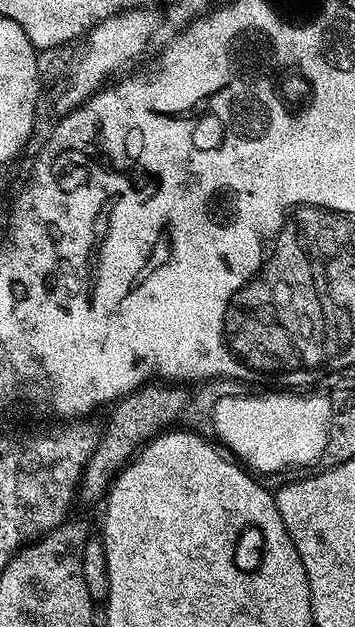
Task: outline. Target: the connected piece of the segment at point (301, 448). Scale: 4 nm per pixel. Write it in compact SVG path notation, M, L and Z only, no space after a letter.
M290 390L267 392L270 392L267 396L241 394L232 398L221 398L216 402L214 436L226 443L225 451L227 453L236 451L239 456L237 459L255 473L282 472L285 468L302 468L305 464L321 461L325 457L326 443L330 437L330 396L326 394L324 396L302 396L306 394L295 394Z

